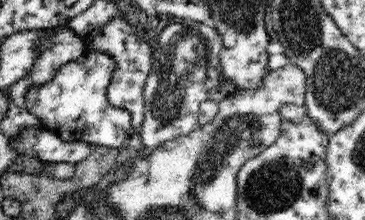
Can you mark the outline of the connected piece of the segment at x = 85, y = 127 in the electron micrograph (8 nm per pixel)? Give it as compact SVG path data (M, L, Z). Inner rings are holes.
M85 49L76 61L65 65L51 82L43 86L32 86L24 100L27 109L44 122L44 128L58 135L66 142L88 143L120 149L128 138L131 128L131 114L128 109L109 103L107 88L117 62L112 55Z

